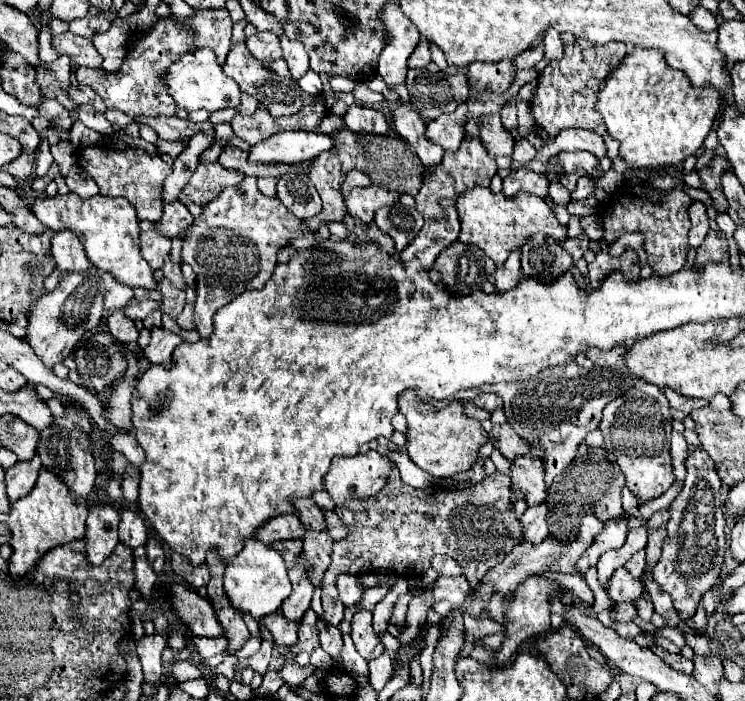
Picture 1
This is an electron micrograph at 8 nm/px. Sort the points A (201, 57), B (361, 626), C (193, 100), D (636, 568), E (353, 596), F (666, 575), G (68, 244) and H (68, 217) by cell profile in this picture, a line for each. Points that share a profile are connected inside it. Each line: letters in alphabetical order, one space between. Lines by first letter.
A C
B
D
E
F
G
H

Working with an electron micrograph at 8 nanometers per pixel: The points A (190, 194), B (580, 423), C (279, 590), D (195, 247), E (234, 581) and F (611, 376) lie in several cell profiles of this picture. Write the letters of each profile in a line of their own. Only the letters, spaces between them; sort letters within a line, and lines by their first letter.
A
B F
C E
D

